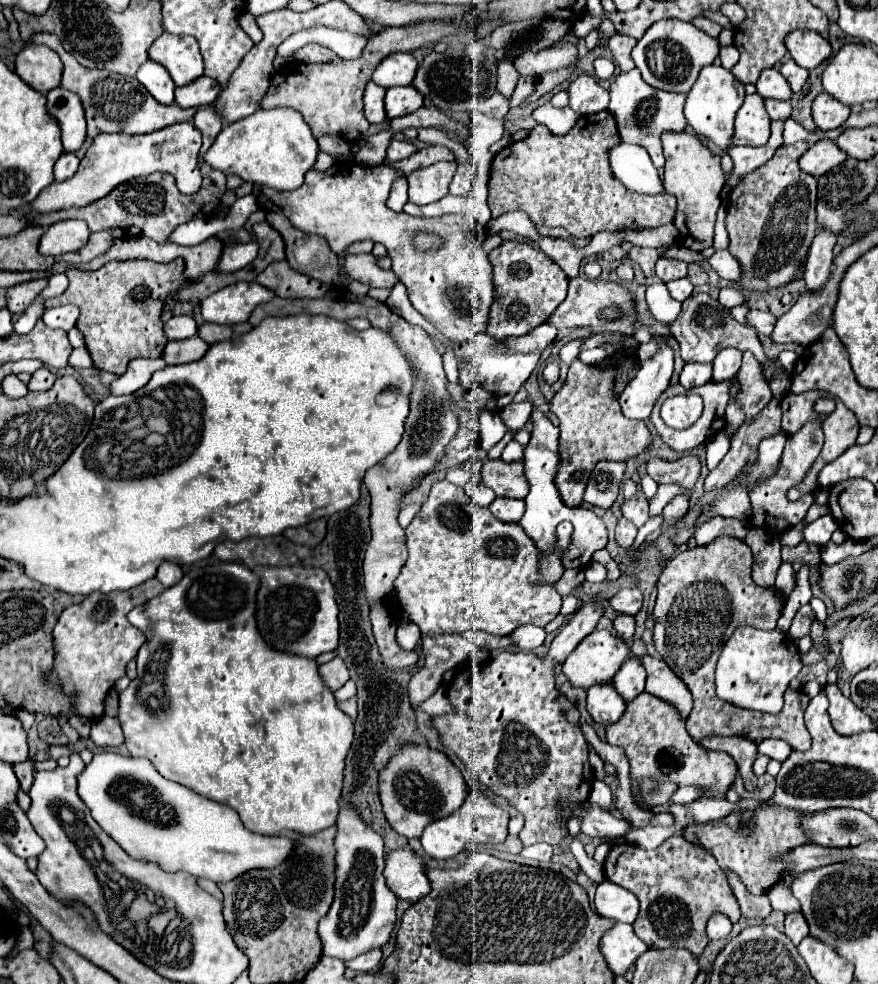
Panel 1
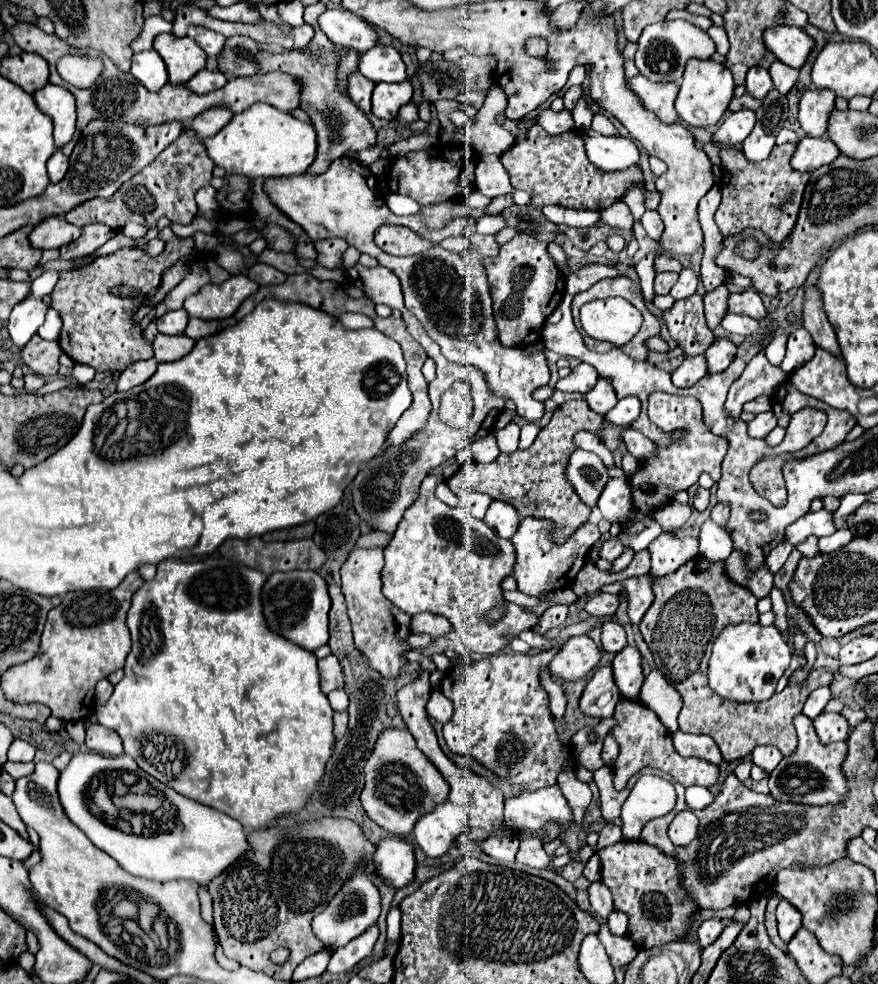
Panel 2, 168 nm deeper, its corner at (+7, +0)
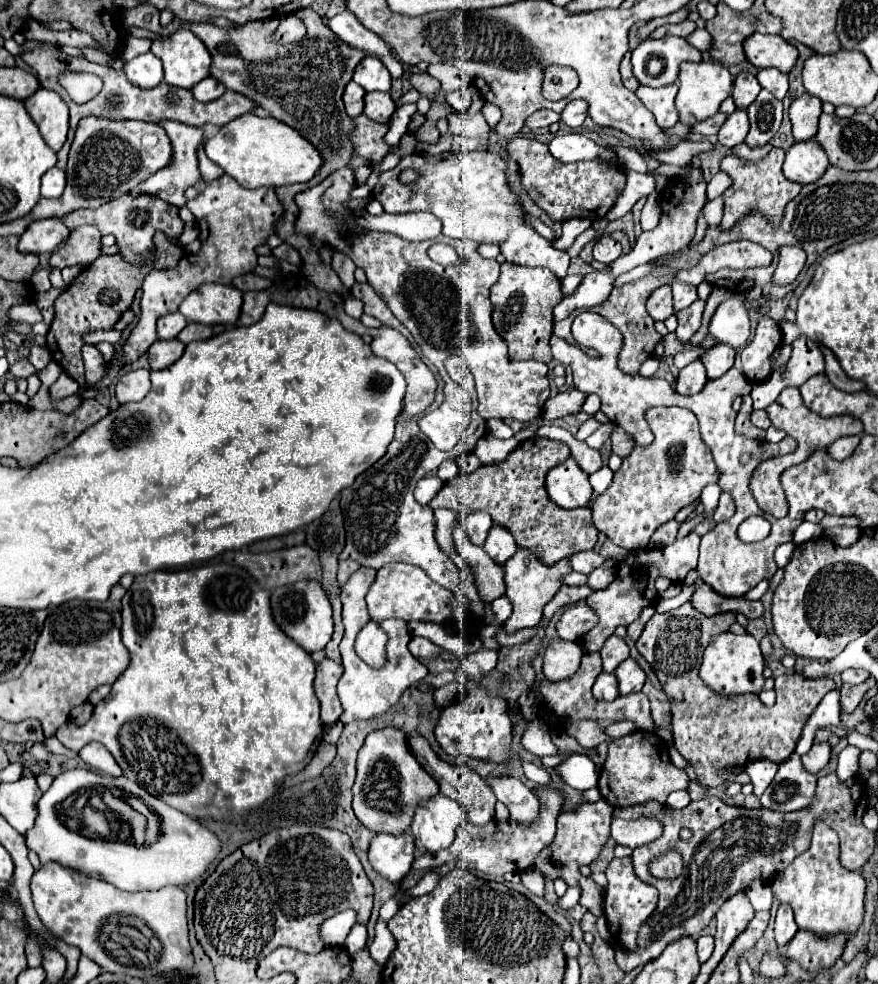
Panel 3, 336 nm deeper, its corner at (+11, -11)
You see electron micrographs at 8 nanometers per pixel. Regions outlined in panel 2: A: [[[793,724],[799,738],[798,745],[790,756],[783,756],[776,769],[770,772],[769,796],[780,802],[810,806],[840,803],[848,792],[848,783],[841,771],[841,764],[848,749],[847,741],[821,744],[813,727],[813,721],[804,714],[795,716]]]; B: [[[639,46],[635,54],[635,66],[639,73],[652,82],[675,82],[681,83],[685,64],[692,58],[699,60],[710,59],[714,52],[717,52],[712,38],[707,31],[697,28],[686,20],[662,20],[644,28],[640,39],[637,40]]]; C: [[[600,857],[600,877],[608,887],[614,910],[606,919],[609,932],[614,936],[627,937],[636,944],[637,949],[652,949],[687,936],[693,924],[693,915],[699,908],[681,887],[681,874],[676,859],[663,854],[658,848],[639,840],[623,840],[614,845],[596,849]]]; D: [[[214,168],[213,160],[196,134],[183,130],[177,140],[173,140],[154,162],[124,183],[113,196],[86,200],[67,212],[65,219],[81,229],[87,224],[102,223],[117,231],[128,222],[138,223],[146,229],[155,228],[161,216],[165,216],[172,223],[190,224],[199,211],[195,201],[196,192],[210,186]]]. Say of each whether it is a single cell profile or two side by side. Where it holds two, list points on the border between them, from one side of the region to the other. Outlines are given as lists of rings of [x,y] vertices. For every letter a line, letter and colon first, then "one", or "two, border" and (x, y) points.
A: one
B: one
C: two, border (614, 910), (620, 911), (627, 918), (625, 936)
D: one

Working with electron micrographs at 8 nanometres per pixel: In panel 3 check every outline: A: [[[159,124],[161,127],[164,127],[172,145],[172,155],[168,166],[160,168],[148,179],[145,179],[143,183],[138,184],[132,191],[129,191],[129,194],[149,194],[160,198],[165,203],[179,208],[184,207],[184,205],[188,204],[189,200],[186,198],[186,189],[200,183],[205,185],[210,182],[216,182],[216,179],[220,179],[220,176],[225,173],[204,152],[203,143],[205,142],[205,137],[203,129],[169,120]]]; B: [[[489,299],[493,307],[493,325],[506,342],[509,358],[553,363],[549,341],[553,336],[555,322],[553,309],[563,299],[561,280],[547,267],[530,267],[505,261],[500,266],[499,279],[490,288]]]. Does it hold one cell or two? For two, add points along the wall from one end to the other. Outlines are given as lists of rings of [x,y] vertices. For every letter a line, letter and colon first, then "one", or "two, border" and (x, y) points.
A: two, border (202, 146), (197, 149), (196, 153), (201, 182)
B: one

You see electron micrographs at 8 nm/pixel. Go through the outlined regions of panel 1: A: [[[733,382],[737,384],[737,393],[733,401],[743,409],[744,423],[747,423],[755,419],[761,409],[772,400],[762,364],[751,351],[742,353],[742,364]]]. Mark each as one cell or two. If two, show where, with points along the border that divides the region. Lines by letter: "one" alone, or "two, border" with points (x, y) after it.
A: one

